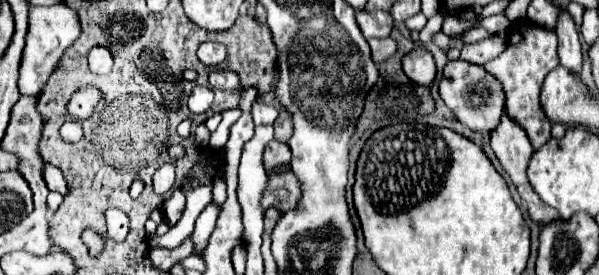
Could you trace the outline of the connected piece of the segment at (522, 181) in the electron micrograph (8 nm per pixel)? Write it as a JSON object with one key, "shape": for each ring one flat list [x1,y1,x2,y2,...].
{"shape":[[504,112,498,128,492,132,490,138,492,138,492,150,494,150,496,158,500,160,502,168,504,168,504,170,508,172,508,176,512,178,512,182,514,182,520,198,526,202,530,220,532,220,532,222,538,222,538,224,550,224,550,222,554,222,554,220,560,220,560,216,556,214,556,210,552,210,550,206,544,206,544,202,540,202,540,196,532,190,532,186,530,186,530,182,528,182,526,168,528,168,528,162,530,162,530,156,532,156,534,148,532,148,532,144,530,144,530,140,528,140,526,132,520,130,520,126,518,126,514,120,510,120,510,118,506,116,506,112]]}

